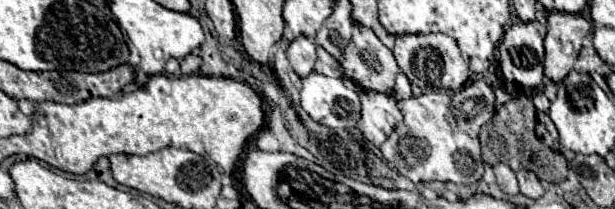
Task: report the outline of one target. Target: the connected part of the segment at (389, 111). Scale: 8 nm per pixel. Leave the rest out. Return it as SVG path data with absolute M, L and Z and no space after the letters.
M362 90L360 102L362 102L360 130L368 142L380 148L382 142L392 134L392 130L402 122L396 98L390 94Z

